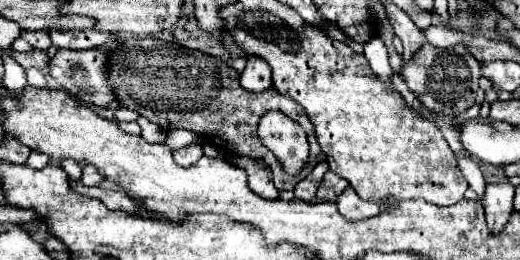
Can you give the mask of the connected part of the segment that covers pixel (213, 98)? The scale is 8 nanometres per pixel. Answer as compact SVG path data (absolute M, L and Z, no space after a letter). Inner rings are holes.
M124 39L114 49L110 49L108 79L112 89L118 93L120 103L132 111L138 111L142 117L156 123L164 131L170 131L170 127L188 129L196 135L204 135L210 141L218 139L218 147L222 147L226 153L264 159L264 163L272 167L276 187L280 191L294 189L294 185L304 179L316 163L326 159L316 141L312 121L296 101L280 95L276 89L266 89L264 93L244 91L238 83L240 75L218 57L210 57L206 53L158 39ZM270 109L284 111L308 133L310 159L298 175L288 175L280 161L256 139L256 123L260 121L260 115Z

